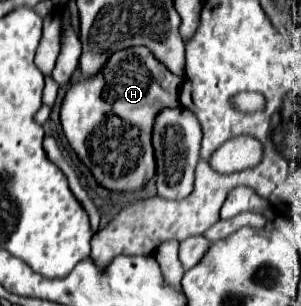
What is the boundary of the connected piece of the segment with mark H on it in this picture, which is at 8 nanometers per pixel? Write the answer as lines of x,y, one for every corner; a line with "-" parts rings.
132,46
126,50
116,52
104,70
90,80
78,80
66,94
60,110
60,122
66,140
70,142
72,150
78,154
80,162
94,174
96,182
112,192
138,192
152,180
156,172
154,164
154,150
152,150
152,122
154,116
164,108
176,108
178,102
178,88
182,78
168,72
154,54
146,46

